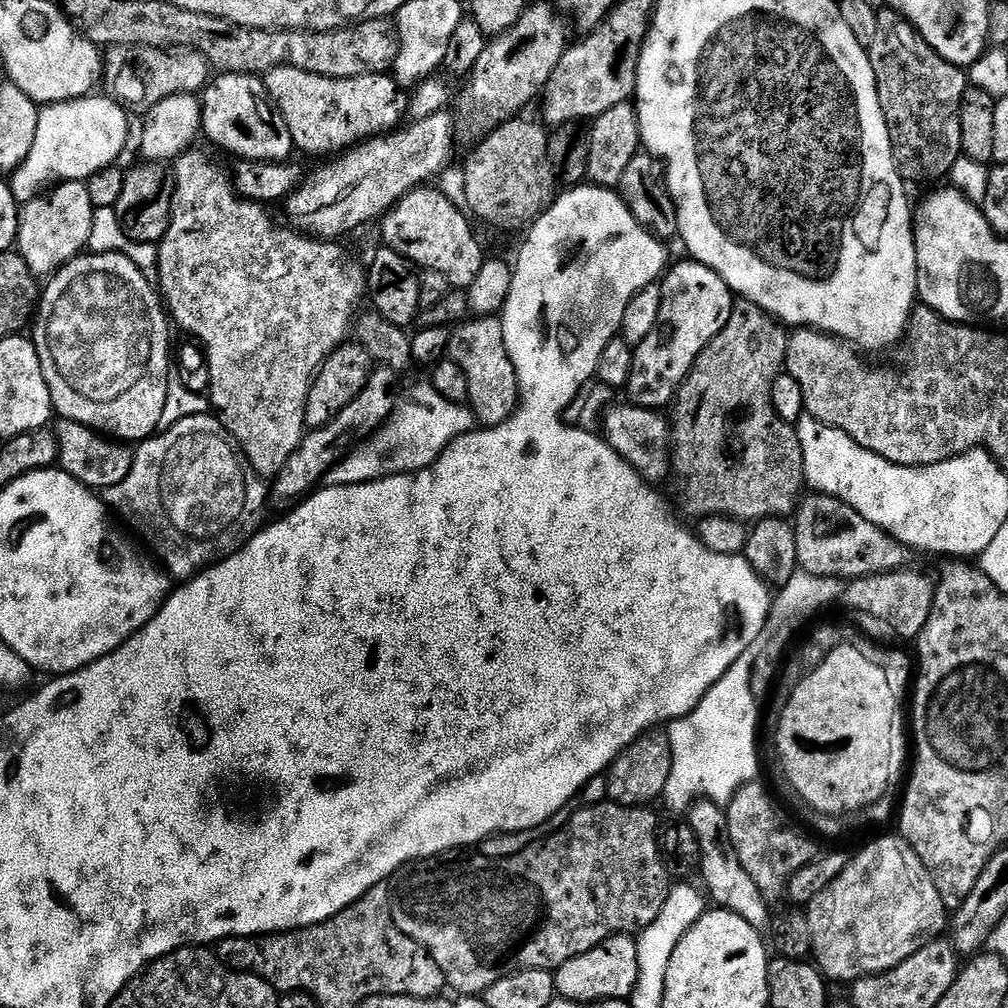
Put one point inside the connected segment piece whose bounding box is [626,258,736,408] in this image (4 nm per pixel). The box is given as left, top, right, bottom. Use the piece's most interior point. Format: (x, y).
(696, 303)

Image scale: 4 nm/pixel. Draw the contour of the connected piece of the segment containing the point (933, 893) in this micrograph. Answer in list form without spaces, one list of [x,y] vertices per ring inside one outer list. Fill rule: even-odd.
[[[899,835],[884,836],[868,844],[820,894],[806,905],[810,934],[811,955],[814,963],[831,981],[855,982],[861,976],[876,976],[898,966],[923,944],[943,937],[950,924],[950,912],[936,881],[918,854]]]

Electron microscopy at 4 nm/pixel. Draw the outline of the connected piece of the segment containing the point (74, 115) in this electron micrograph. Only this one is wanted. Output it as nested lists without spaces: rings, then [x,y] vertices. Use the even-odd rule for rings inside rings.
[[[96,95],[39,109],[37,133],[29,156],[10,176],[9,185],[18,205],[29,204],[49,186],[66,180],[87,181],[96,172],[117,163],[128,140],[129,113],[107,95]]]

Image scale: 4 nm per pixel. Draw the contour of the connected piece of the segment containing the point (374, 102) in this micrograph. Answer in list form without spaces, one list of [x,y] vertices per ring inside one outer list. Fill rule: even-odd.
[[[282,67],[273,68],[266,76],[267,95],[290,132],[293,149],[308,156],[339,153],[367,138],[391,131],[400,118],[396,91],[398,85],[388,74],[326,78],[313,72]]]

